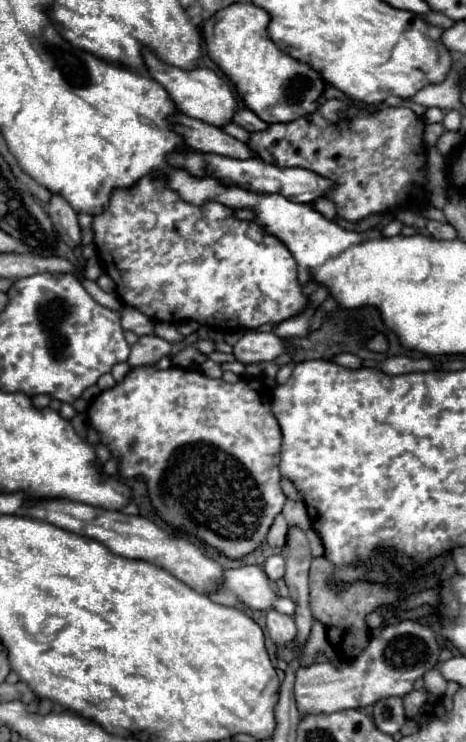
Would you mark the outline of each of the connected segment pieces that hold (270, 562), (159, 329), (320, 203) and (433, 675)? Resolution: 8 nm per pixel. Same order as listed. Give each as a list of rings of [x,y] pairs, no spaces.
[[[270,556],[264,564],[264,570],[270,580],[280,580],[284,576],[284,558],[282,556]]]
[[[156,322],[154,324],[154,334],[160,336],[160,338],[164,338],[164,340],[168,340],[168,342],[172,342],[172,344],[184,340],[184,336],[176,330],[176,326],[168,324],[168,322]]]
[[[316,198],[316,200],[312,200],[310,202],[310,206],[316,210],[316,212],[320,212],[324,218],[328,218],[328,220],[334,220],[336,218],[336,206],[328,200],[328,198]]]
[[[430,670],[430,672],[424,674],[424,686],[434,696],[442,696],[444,690],[446,690],[446,684],[448,682],[442,678],[442,674],[438,670]]]

